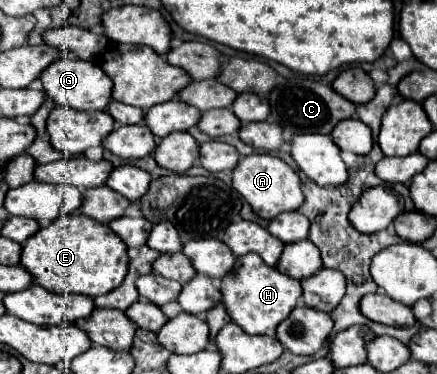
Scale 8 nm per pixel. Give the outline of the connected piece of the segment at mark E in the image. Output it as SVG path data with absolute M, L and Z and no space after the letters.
M70 214L56 218L48 228L40 228L22 244L20 264L30 272L36 284L50 292L84 294L96 298L108 294L124 280L128 272L126 244L100 224L84 214Z

